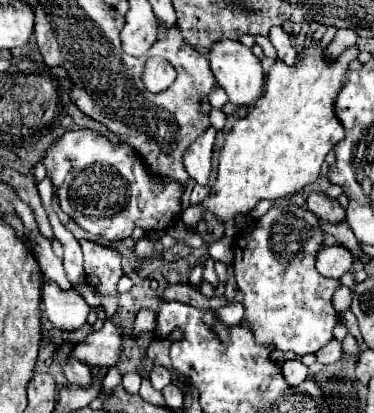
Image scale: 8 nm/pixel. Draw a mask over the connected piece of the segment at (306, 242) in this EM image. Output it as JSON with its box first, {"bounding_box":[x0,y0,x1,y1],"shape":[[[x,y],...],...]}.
{"bounding_box":[234,206,340,356],"shape":[[[272,206],[256,222],[254,232],[234,238],[234,274],[238,290],[244,294],[244,322],[250,324],[250,330],[254,330],[258,344],[304,356],[318,352],[326,342],[332,340],[332,328],[338,324],[338,312],[332,306],[332,294],[340,282],[320,276],[314,268],[316,254],[324,246],[324,236],[318,224],[320,220],[302,206]]]}

